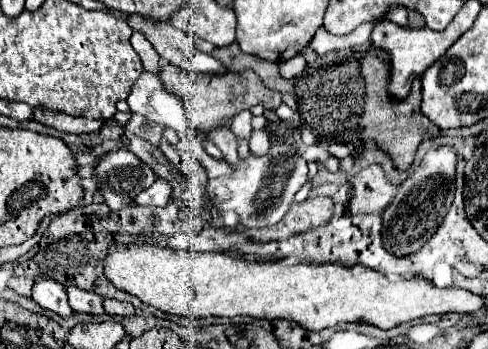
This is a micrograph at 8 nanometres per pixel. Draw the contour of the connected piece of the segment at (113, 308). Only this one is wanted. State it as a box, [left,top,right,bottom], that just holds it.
[105,298,135,316]

